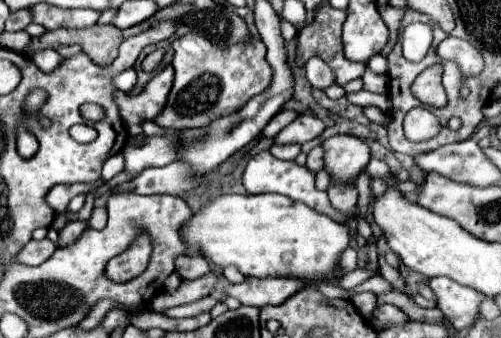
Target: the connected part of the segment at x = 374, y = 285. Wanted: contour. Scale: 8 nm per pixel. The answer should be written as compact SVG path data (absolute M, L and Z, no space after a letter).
M380 274L375 275L354 289L347 290L346 299L351 300L357 293L371 291L375 295L381 295L392 290L391 285Z

